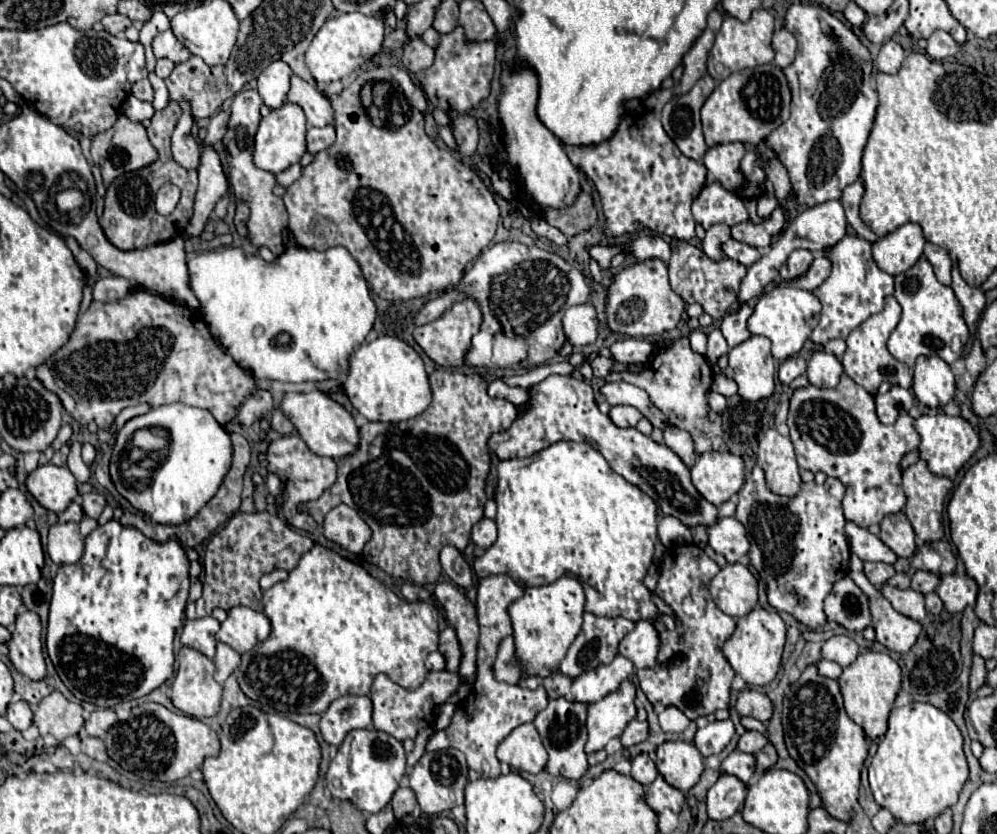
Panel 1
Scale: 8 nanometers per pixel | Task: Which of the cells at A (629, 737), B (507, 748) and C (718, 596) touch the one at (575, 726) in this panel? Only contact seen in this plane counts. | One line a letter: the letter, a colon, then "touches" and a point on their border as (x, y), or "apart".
A: apart
B: touches (542, 743)
C: apart

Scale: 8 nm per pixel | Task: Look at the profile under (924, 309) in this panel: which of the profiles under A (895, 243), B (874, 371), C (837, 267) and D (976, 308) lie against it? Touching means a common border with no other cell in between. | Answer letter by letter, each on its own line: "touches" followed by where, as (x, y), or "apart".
A: touches (909, 267)
B: touches (890, 335)
C: touches (893, 285)
D: touches (960, 305)

